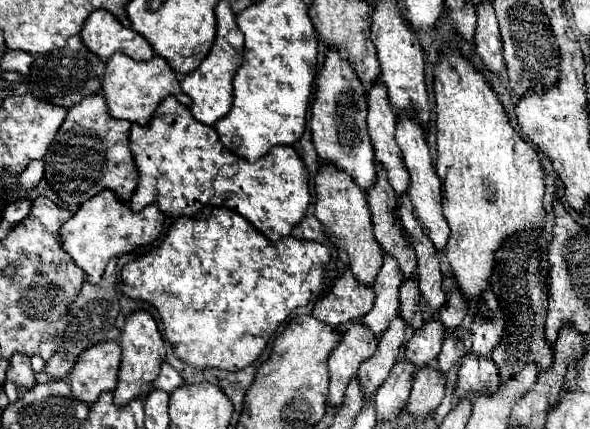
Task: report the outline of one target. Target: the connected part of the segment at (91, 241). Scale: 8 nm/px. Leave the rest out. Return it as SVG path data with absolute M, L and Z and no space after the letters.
M103 190L87 204L83 204L61 228L61 248L71 256L71 260L85 272L85 280L89 284L97 284L103 276L103 270L111 258L119 258L123 254L133 252L135 248L147 246L155 242L163 230L165 216L157 206L147 206L141 212L133 212L127 204L119 202L111 190Z

